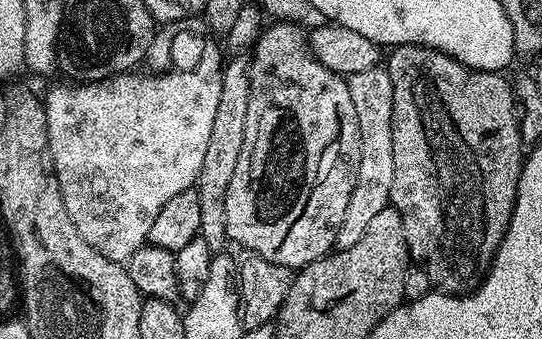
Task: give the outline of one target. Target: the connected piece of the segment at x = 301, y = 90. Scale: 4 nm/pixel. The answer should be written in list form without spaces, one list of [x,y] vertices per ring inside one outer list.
[[[281,22],[270,25],[271,28],[263,27],[252,49],[250,91],[254,93],[254,112],[258,112],[258,104],[298,104],[298,108],[290,108],[290,112],[282,112],[282,116],[274,116],[274,120],[266,120],[266,116],[262,116],[262,124],[258,124],[258,144],[262,144],[262,148],[258,148],[258,156],[262,156],[266,148],[270,148],[269,153],[278,148],[278,152],[286,152],[286,160],[278,160],[278,164],[290,164],[290,144],[298,144],[298,148],[294,148],[294,164],[298,164],[298,172],[294,172],[294,176],[290,176],[290,172],[282,172],[282,176],[278,176],[278,184],[274,184],[274,176],[270,176],[270,180],[232,180],[234,188],[228,188],[223,199],[226,234],[242,250],[255,252],[260,258],[268,258],[268,262],[297,270],[316,262],[335,247],[340,226],[330,232],[328,226],[320,224],[320,228],[308,236],[310,242],[304,240],[306,232],[302,230],[302,234],[296,234],[296,238],[292,238],[284,248],[270,244],[270,240],[266,248],[266,226],[274,220],[276,210],[280,210],[280,192],[286,186],[318,188],[324,182],[340,146],[340,114],[346,112],[344,108],[350,110],[352,94],[348,94],[347,77],[328,70],[328,66],[313,56],[308,47],[307,33],[299,25]]]

